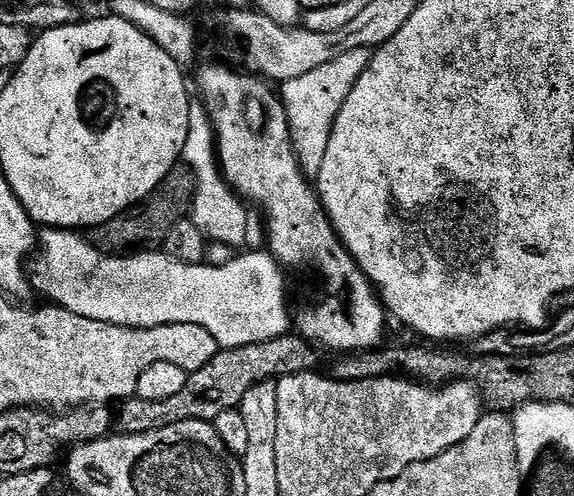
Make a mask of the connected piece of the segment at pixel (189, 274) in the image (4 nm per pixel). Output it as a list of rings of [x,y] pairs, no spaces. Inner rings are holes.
[[[44,228],[38,234],[36,263],[30,266],[30,286],[49,303],[90,320],[130,328],[158,328],[162,324],[198,324],[206,328],[221,348],[229,350],[246,344],[274,340],[289,333],[290,314],[284,307],[284,274],[271,253],[233,256],[225,266],[191,266],[169,258],[163,252],[138,254],[103,254],[95,250],[87,237],[70,230]]]

